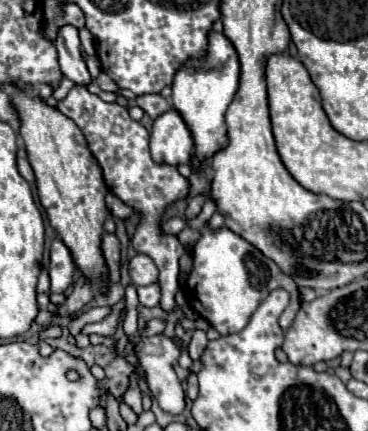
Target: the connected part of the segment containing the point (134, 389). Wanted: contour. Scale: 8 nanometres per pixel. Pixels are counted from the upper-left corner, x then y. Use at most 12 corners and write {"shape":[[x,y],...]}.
{"shape":[[136,372],[130,374],[130,384],[124,394],[136,414],[142,412],[142,392]]}

